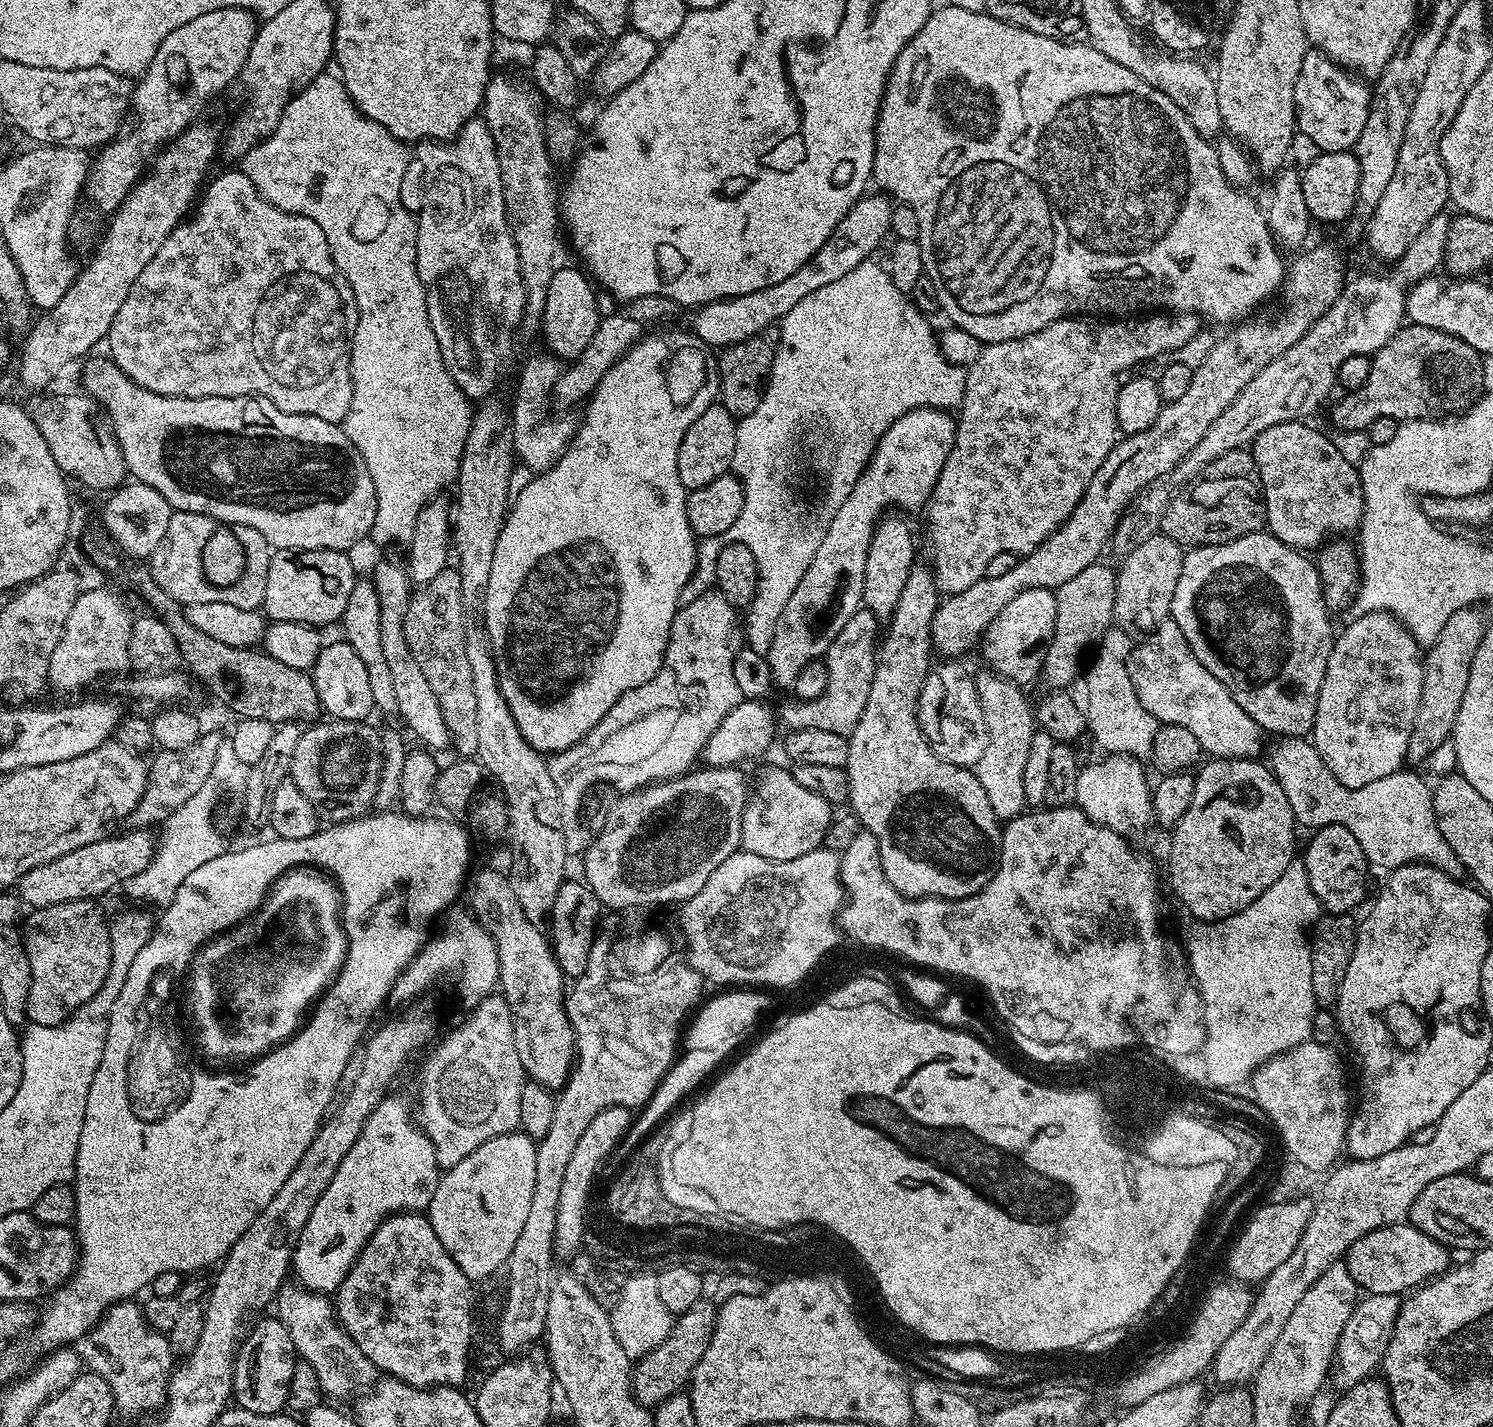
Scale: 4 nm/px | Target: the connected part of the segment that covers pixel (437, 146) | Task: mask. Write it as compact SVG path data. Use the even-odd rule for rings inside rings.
M483 118L468 120L464 129L447 142L424 142L419 148L424 167L424 205L416 220L416 269L424 283L430 326L438 338L448 375L469 401L480 402L495 393L496 375L504 364L504 355L512 348L512 331L521 327L526 303L518 250L508 229L498 150Z

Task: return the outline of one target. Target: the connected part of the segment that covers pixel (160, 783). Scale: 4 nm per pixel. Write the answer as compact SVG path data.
M205 731L198 738L198 742L194 742L194 746L190 746L186 750L157 751L156 757L151 757L148 766L148 781L144 797L138 802L136 809L132 811L131 827L148 830L153 827L151 824L160 826L176 810L181 809L201 789L202 784L209 777L221 739L221 733Z

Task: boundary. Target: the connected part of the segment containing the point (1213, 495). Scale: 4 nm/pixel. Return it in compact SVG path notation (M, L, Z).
M1248 450L1228 452L1207 465L1202 475L1191 481L1177 496L1173 495L1161 520L1160 532L1185 549L1205 548L1229 544L1238 538L1259 532L1265 527L1268 511L1264 505L1264 493L1260 487L1260 475L1256 469L1256 459Z

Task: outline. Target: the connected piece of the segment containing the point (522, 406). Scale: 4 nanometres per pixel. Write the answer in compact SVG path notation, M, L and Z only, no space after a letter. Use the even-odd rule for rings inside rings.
M551 354L544 356L532 356L524 364L520 372L520 381L516 384L516 397L510 403L510 427L512 429L512 447L519 463L530 466L533 473L539 474L552 467L552 463L564 452L564 447L572 440L574 424L568 420L548 420L548 408L550 409L550 397L552 388L556 385L562 371L561 361Z

